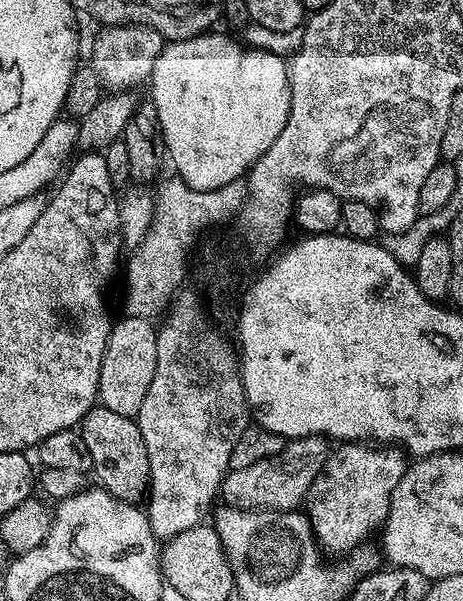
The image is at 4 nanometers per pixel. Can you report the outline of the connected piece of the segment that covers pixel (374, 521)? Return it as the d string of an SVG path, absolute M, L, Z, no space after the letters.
M343 443L332 448L326 455L326 461L320 467L319 474L305 498L305 512L311 518L311 532L320 550L331 553L347 553L355 549L371 532L378 530L389 515L389 503L401 475L405 475L409 464L404 450L398 447L376 447L371 443Z

